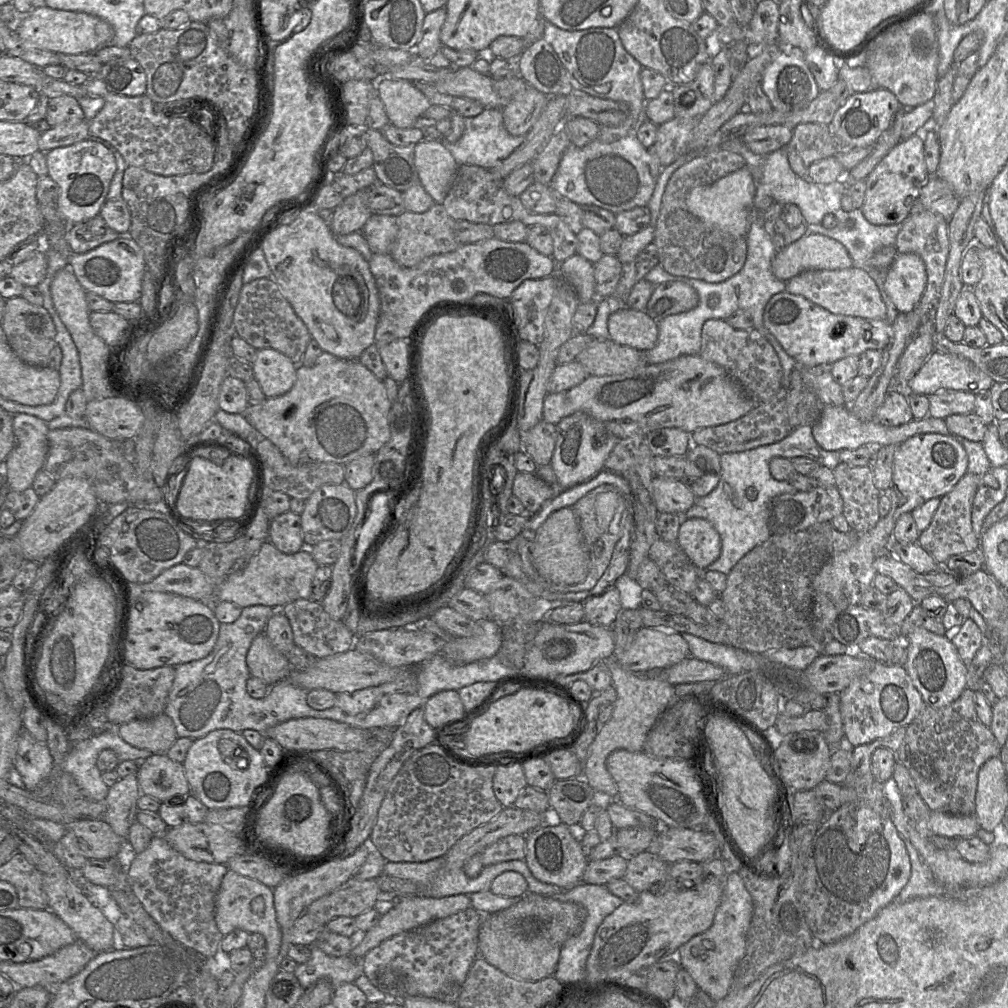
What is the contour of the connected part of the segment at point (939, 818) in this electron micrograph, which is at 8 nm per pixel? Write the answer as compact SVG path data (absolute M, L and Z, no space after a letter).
M931 811L928 824L931 834L949 838L977 836L980 829L974 815L952 815L939 811Z

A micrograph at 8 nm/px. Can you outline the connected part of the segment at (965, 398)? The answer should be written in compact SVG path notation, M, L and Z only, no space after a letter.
M942 390L927 396L930 417L945 419L950 415L973 413L975 395L970 392Z

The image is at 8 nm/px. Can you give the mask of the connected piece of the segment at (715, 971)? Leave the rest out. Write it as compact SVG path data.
M737 872L728 874L711 927L691 938L676 953L675 958L680 967L685 969L696 985L715 1002L724 999L730 992L734 973L746 952L752 915L753 901L741 876Z

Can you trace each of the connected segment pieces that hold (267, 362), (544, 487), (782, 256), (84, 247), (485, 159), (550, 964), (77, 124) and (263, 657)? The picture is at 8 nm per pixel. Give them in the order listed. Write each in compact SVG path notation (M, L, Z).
M272 348L256 351L252 369L254 378L266 398L284 395L296 381L297 365L289 357Z
M518 471L514 478L512 494L522 502L525 513L532 514L548 501L552 487L536 473Z
M806 234L775 254L771 271L786 282L806 270L841 270L852 266L853 260L839 241L821 234Z
M100 214L95 217L69 225L66 240L73 253L86 253L103 243L120 239L119 233L110 228Z
M485 108L475 117L464 118L465 130L461 138L455 143L449 143L438 131L436 126L422 128L423 140L441 141L447 148L458 165L475 165L485 169L498 166L512 152L522 145L525 136L513 136L506 130L503 122L502 109Z
M526 893L507 909L483 915L479 928L479 956L508 976L539 981L554 975L564 942L581 930L586 910L574 902L561 902L550 896Z
M85 119L70 121L42 132L38 141L38 149L46 153L58 147L65 147L83 141L89 135L88 121Z
M264 632L253 640L246 663L250 675L261 679L270 687L285 680L292 670L286 656L274 648Z

